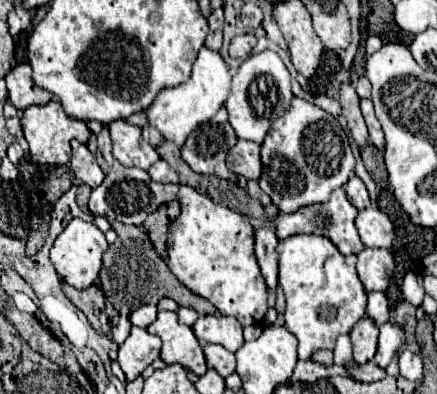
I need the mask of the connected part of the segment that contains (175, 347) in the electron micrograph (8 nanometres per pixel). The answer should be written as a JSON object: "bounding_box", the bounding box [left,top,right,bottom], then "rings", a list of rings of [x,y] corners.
{"bounding_box":[147,311,207,377],"rings":[[[159,311],[157,319],[147,327],[147,331],[161,337],[161,359],[167,365],[179,363],[197,377],[207,371],[201,345],[197,343],[191,327],[177,323],[175,311]]]}

